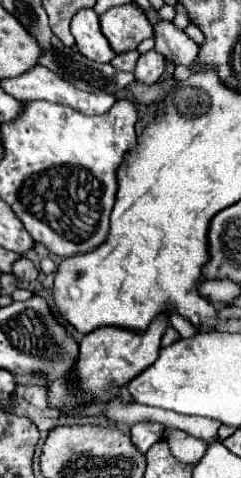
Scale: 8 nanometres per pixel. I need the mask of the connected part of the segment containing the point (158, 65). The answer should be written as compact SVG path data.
M149 50L149 52L141 54L133 74L135 74L137 82L151 86L151 84L155 84L161 78L163 70L165 70L165 58L159 52Z

